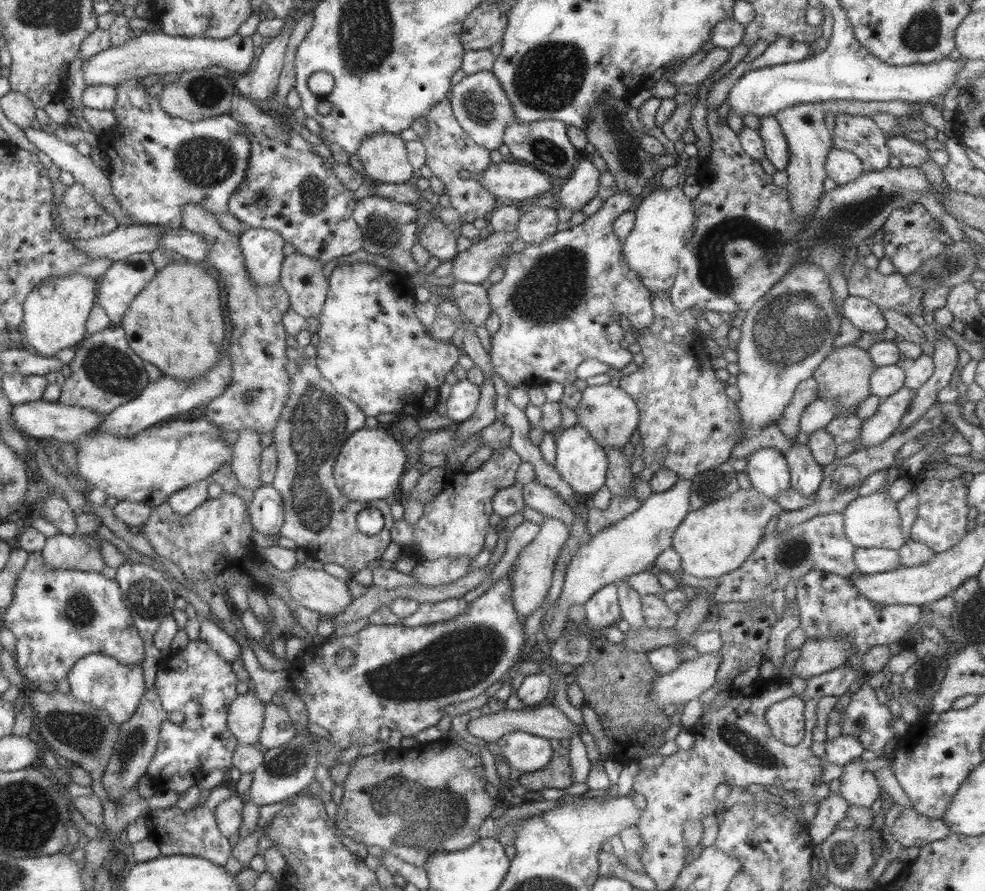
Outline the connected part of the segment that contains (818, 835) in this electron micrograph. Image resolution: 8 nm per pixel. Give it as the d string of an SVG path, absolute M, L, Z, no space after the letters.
M829 792L823 800L819 800L816 804L816 816L807 826L813 846L821 845L823 840L830 836L833 830L836 830L838 822L846 818L849 806L847 800L834 792Z

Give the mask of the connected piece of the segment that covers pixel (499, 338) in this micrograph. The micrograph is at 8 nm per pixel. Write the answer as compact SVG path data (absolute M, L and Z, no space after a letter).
M613 193L581 224L555 231L543 242L526 244L521 251L504 257L503 277L486 289L490 310L500 320L499 329L490 335L491 351L488 356L493 372L509 388L519 382L527 388L557 382L565 388L559 403L574 410L580 400L580 391L570 382L576 379L575 370L581 362L595 359L617 370L632 362L631 352L619 346L619 342L624 339L623 336L615 336L615 330L619 328L615 328L616 323L609 315L611 312L623 314L633 330L645 329L653 323L652 294L641 284L639 276L627 266L623 244L612 229L613 220L631 208L633 198L633 195L627 193Z

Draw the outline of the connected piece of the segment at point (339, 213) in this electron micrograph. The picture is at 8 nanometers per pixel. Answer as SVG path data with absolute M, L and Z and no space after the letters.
M236 90L232 93L231 104L229 115L244 126L251 146L243 180L235 188L235 193L228 198L228 213L239 220L245 228L275 231L285 244L295 248L295 252L319 259L321 268L333 258L361 250L363 244L361 229L352 219L357 200L353 198L353 192L343 188L343 184L337 180L331 161L309 152L311 144L294 132L288 123L284 124L278 118L271 117L258 103Z

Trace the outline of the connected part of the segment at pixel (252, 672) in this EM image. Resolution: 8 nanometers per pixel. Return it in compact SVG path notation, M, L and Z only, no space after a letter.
M239 647L241 647L240 659L248 672L249 682L253 683L255 695L263 704L271 702L271 697L279 689L291 687L289 674L285 668L277 671L264 670L251 649Z

